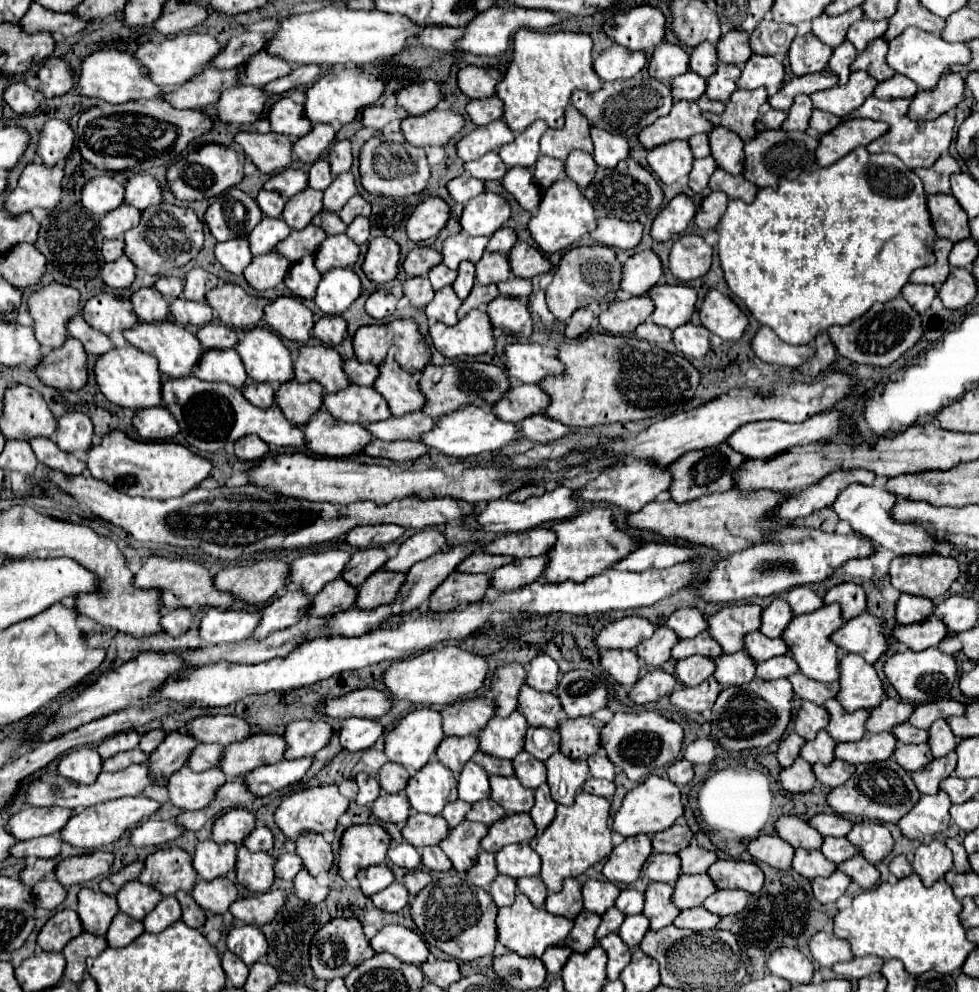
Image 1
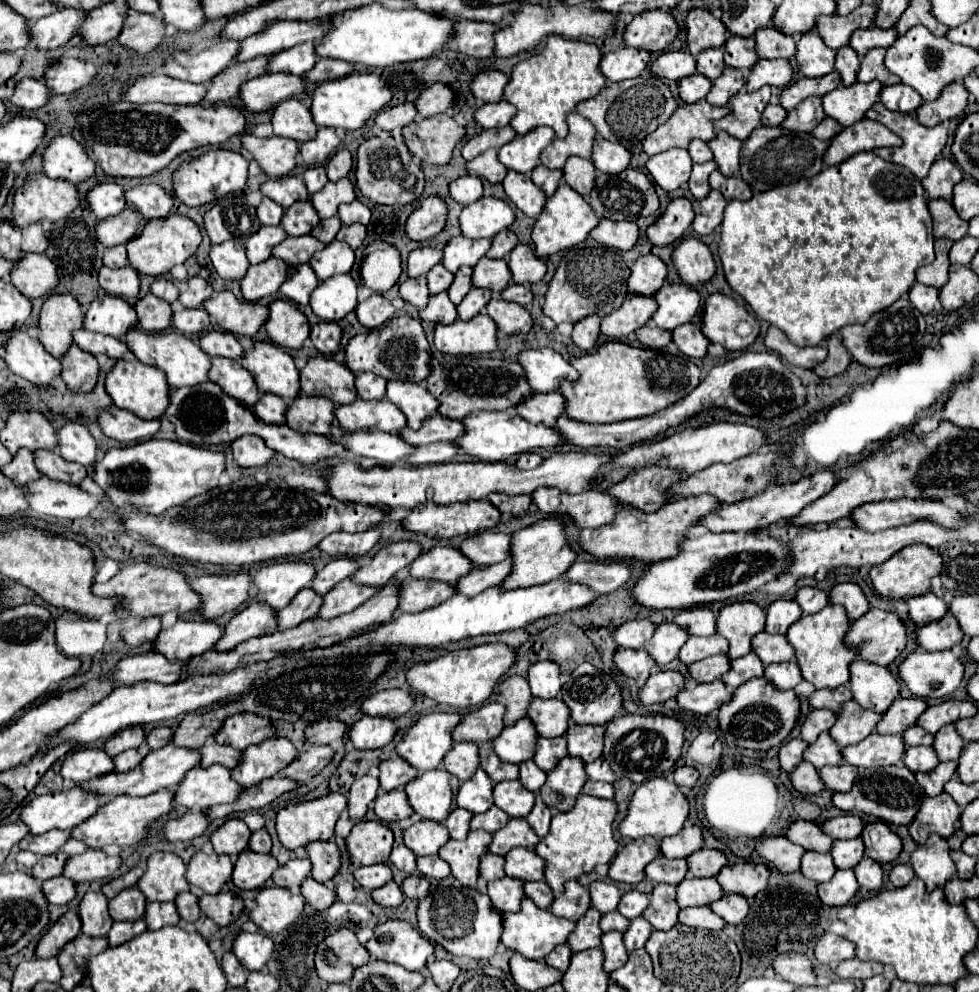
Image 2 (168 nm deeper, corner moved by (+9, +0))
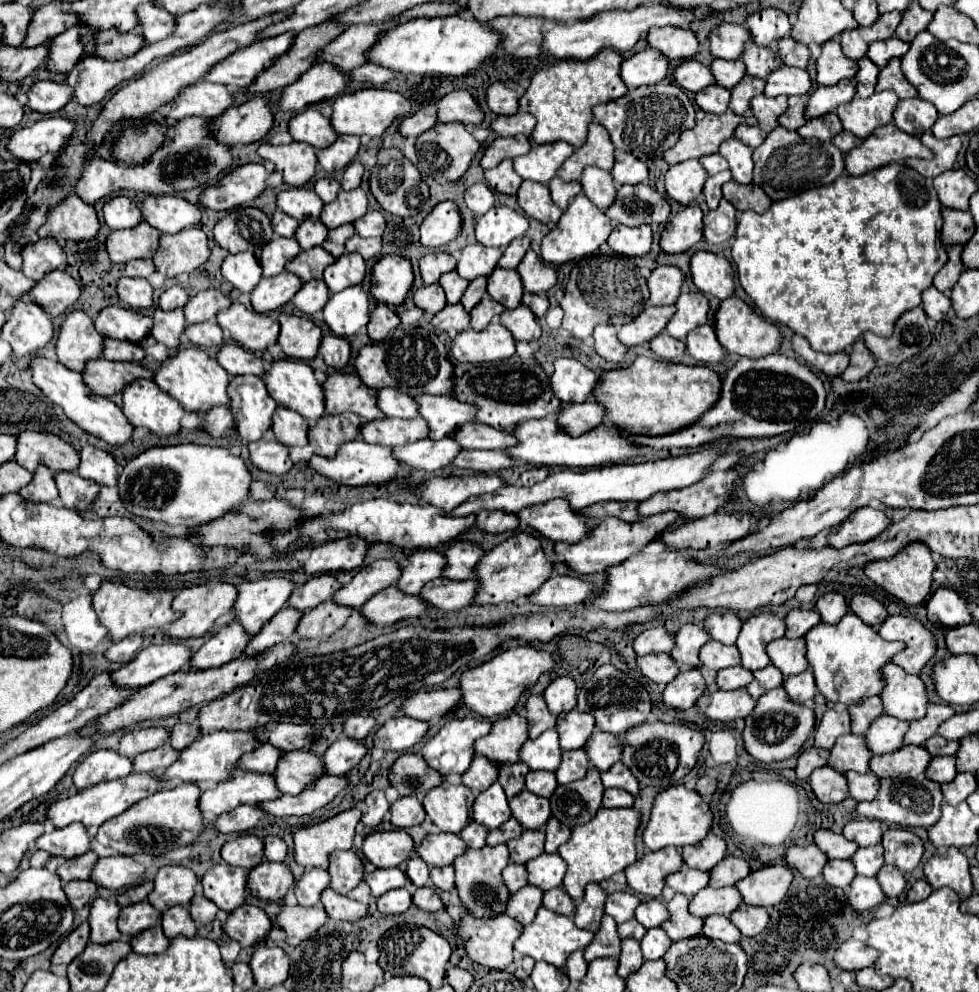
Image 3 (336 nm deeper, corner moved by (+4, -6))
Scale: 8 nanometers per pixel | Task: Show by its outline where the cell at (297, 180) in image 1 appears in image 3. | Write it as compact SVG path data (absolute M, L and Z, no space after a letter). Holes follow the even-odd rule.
M286 188L278 194L278 208L302 222L306 218L320 218L324 202L314 194L314 190Z

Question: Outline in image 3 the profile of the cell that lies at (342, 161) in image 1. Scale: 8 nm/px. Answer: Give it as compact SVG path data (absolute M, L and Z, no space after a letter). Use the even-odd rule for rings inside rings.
M354 160L342 174L342 188L344 190L358 188L362 182L362 176L364 176L364 166L358 160Z

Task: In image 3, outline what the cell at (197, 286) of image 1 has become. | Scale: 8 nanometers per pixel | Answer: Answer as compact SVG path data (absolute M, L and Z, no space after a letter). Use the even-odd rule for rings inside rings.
M204 290L188 300L188 304L184 306L184 314L188 324L208 322L208 320L214 320L216 314L220 310L226 310L230 304L232 300L224 296L220 290Z

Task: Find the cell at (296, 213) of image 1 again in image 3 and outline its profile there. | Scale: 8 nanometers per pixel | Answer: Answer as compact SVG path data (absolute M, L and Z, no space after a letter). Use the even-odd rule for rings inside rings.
M304 220L304 222L300 222L300 226L296 230L296 240L300 242L302 250L310 250L310 248L320 246L326 236L328 236L328 228L322 222Z

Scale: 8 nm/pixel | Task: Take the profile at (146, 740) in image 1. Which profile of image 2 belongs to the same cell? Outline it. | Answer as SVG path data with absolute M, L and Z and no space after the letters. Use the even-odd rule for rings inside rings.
M157 726L157 728L153 728L153 730L147 734L145 742L147 742L147 746L149 746L151 750L157 750L157 748L163 748L165 744L169 744L171 734L173 734L171 728L167 728L167 726Z

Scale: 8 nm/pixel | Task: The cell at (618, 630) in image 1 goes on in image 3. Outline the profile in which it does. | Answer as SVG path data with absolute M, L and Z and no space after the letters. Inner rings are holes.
M654 626L644 630L636 640L634 640L634 650L638 656L646 656L652 652L670 652L674 646L674 636L666 632L664 626Z

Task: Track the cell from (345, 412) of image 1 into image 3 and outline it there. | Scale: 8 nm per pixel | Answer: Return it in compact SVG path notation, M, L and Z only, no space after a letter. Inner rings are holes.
M384 418L372 420L362 428L362 438L368 444L380 446L404 446L408 442L416 442L428 438L428 422L424 418L414 420L400 420L400 418Z

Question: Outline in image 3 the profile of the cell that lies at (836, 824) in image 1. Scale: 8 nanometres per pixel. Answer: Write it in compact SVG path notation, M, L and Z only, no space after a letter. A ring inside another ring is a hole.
M852 820L844 826L844 836L848 840L858 842L860 846L874 846L882 840L884 834L884 824L876 820Z

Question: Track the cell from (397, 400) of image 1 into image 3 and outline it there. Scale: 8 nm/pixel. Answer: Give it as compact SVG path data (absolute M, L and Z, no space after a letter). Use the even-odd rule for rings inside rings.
M416 396L420 406L420 416L430 424L430 438L442 440L454 434L460 426L476 420L476 406L464 404L452 396Z

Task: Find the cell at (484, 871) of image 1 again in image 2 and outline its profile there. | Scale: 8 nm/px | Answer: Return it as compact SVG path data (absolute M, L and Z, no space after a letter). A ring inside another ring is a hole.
M487 852L487 856L483 856L483 860L481 860L481 876L487 882L505 876L505 872L503 872L503 856L495 856L495 854Z

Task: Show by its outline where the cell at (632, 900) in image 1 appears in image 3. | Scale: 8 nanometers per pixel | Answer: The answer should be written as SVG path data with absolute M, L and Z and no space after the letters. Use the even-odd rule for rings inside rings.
M648 900L636 908L636 920L644 928L656 928L662 922L666 922L668 918L670 918L670 914L668 914L668 908L662 900Z

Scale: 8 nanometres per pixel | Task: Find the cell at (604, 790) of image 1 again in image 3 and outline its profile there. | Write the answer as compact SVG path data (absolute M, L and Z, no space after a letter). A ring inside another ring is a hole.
M616 788L606 790L602 798L604 808L630 808L632 804L634 804L634 796L624 790L616 790Z

